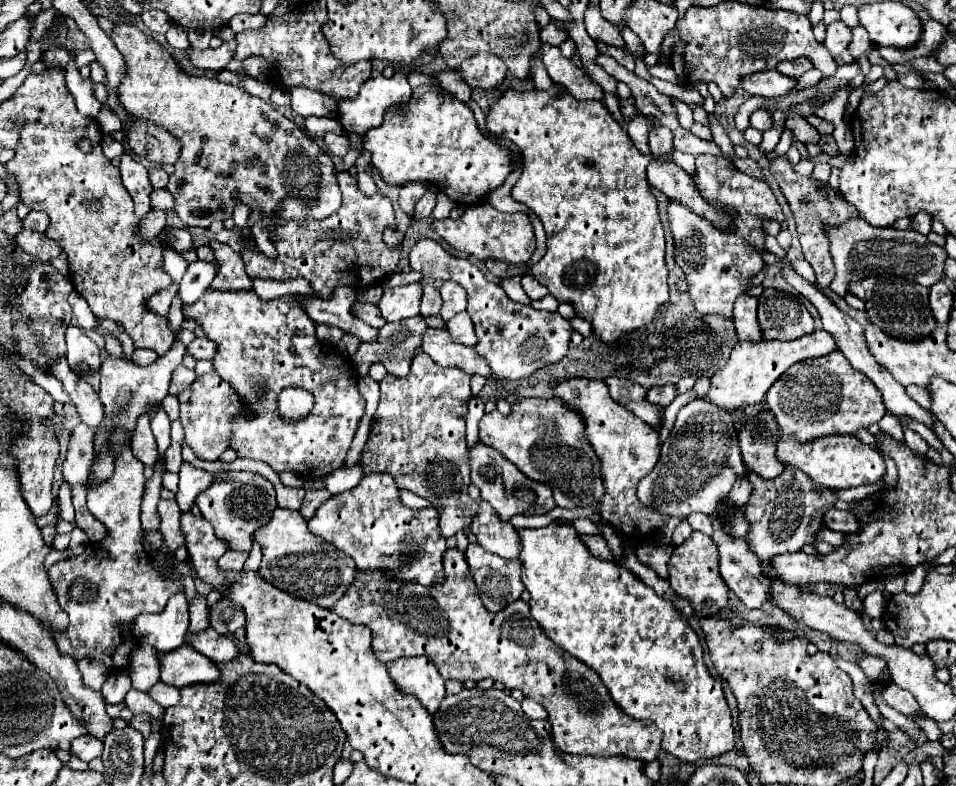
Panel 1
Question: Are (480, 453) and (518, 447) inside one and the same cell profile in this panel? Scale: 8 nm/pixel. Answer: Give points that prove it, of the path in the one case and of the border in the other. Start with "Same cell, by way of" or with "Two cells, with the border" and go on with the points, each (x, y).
Two cells, with the border (480, 441), (483, 444), (487, 444), (487, 446), (492, 446), (494, 449), (499, 450), (507, 460), (518, 466), (519, 470), (527, 478), (538, 482)

